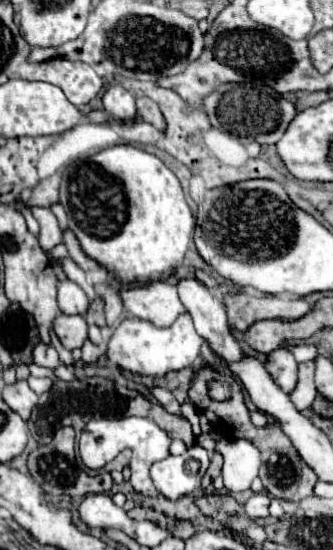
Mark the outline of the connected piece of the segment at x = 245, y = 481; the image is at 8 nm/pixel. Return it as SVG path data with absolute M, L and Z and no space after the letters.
M201 434L197 444L207 448L209 452L221 452L225 458L223 464L223 482L229 492L245 492L249 490L253 478L261 466L259 450L247 440L229 440L221 438L215 442L209 434Z

